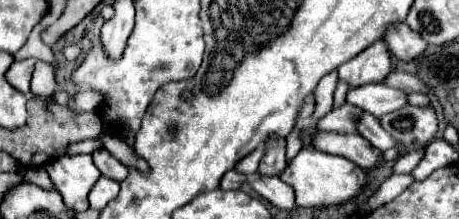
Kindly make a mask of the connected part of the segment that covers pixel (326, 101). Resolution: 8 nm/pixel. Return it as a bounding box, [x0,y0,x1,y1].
[313,73,337,121]

